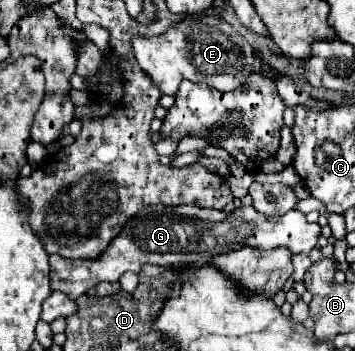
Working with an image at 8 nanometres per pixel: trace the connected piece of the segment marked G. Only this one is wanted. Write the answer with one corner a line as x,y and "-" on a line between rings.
149,205
143,207
137,215
123,227
123,231
115,237
115,241
111,241
107,251
97,261
69,261
61,255
51,255
51,289
63,291
71,299
77,299
79,295
87,293
87,289
103,281
117,283
119,277
127,271
139,273
145,263
163,267
177,267
179,263
203,265
213,255
221,255
239,247
255,247
259,251
287,247
291,253
309,253
319,243
319,225
307,223
299,209
271,219
255,211
255,207
239,207
233,213
225,213
197,205

